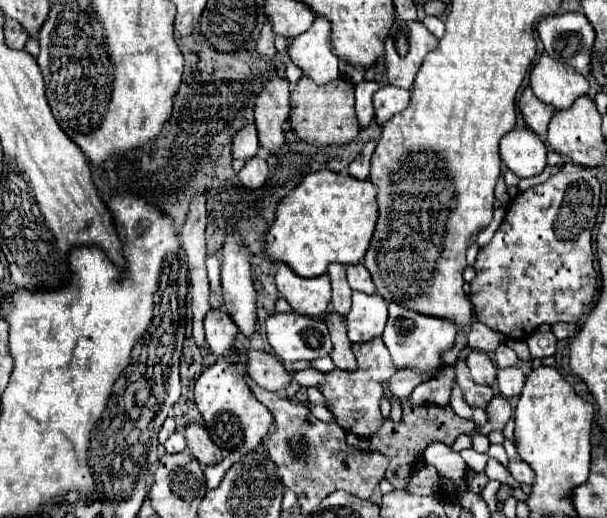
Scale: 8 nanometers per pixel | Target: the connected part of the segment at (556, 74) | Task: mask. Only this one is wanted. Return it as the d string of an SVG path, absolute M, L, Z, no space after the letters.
M542 54L538 64L530 72L530 88L538 100L552 104L556 110L570 108L580 96L586 96L590 86L588 80L574 68Z

